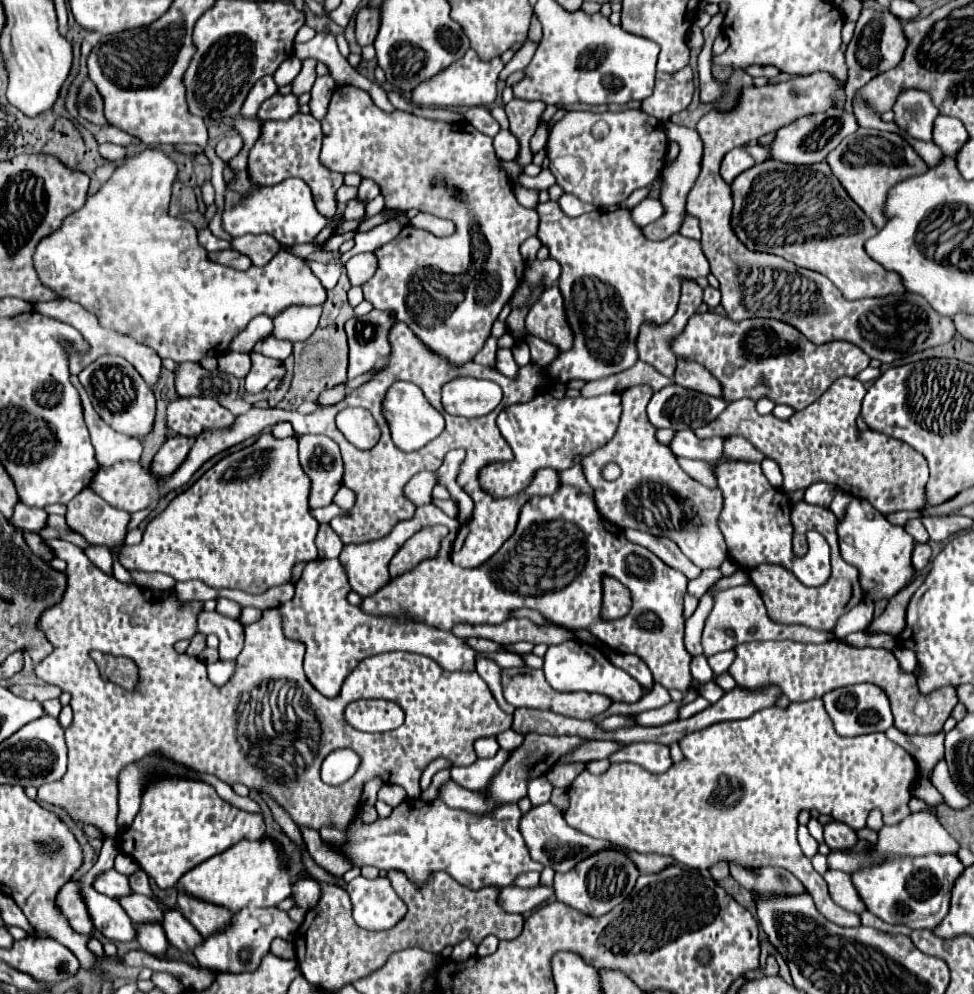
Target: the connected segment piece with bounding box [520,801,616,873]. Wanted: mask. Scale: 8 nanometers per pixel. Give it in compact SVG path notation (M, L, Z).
M550 801L548 803L542 803L542 805L536 805L532 807L520 821L520 833L528 845L528 851L530 851L530 857L534 861L540 861L542 865L548 865L552 867L554 871L568 871L572 869L576 863L580 863L584 857L590 857L592 853L600 851L600 849L608 849L608 847L616 847L614 843L610 841L604 841L604 839L592 839L584 833L576 833L576 829L572 829L562 813L558 811L558 807L554 807Z

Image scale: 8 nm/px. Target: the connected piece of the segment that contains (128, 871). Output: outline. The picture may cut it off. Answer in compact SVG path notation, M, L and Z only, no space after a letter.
M118 853L118 855L116 855L116 861L114 861L114 869L120 871L120 873L124 873L124 875L128 877L128 875L132 875L132 873L138 869L138 863L132 861L128 855Z

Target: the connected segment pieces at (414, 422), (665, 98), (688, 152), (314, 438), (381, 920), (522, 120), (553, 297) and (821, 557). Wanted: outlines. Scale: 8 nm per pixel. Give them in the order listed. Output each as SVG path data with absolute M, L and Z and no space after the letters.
M394 383L384 401L384 415L392 421L392 441L398 449L420 449L442 433L444 427L428 427L436 417L420 413L422 391L410 383Z
M684 67L676 73L656 73L654 95L642 101L642 111L666 123L670 115L684 111L694 95L692 69Z
M666 123L666 135L670 141L676 141L680 145L680 155L676 159L676 163L672 163L668 169L664 169L664 187L662 187L662 195L660 195L660 201L662 201L662 207L664 207L664 215L652 223L652 225L646 225L644 227L644 235L648 239L656 239L656 241L664 241L668 239L672 233L678 233L682 223L684 223L684 201L686 201L686 195L688 191L692 189L696 177L698 177L698 171L700 171L700 157L702 157L702 141L698 139L698 133L694 129L688 129L688 127L680 127L680 125L674 125L674 123Z
M302 435L300 465L310 477L310 507L330 505L342 485L342 457L338 445L326 435Z
M360 875L354 881L350 881L344 889L352 899L354 921L362 929L392 929L406 915L404 901L396 897L396 891L392 889L390 881L384 877L370 881Z
M512 99L506 105L506 114L510 119L510 129L518 133L518 139L522 143L516 162L524 167L532 163L533 154L530 150L530 137L538 127L540 115L546 109L542 101L524 101L524 99Z
M546 289L536 305L528 311L526 329L530 335L540 337L546 343L552 343L560 351L568 351L572 347L572 331L568 329L560 289Z
M810 531L808 533L808 553L804 557L798 557L786 569L792 569L792 573L804 583L804 585L824 585L830 579L830 547L826 539Z

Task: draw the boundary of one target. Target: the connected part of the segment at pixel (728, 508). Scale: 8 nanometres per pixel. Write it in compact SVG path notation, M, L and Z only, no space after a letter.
M678 431L670 447L678 457L712 463L712 473L724 495L724 507L718 517L718 527L728 545L728 557L738 565L738 569L752 571L762 563L772 563L778 553L776 547L792 545L792 503L782 489L776 489L768 483L760 469L760 463L728 459L724 457L722 437L698 439L694 431Z

